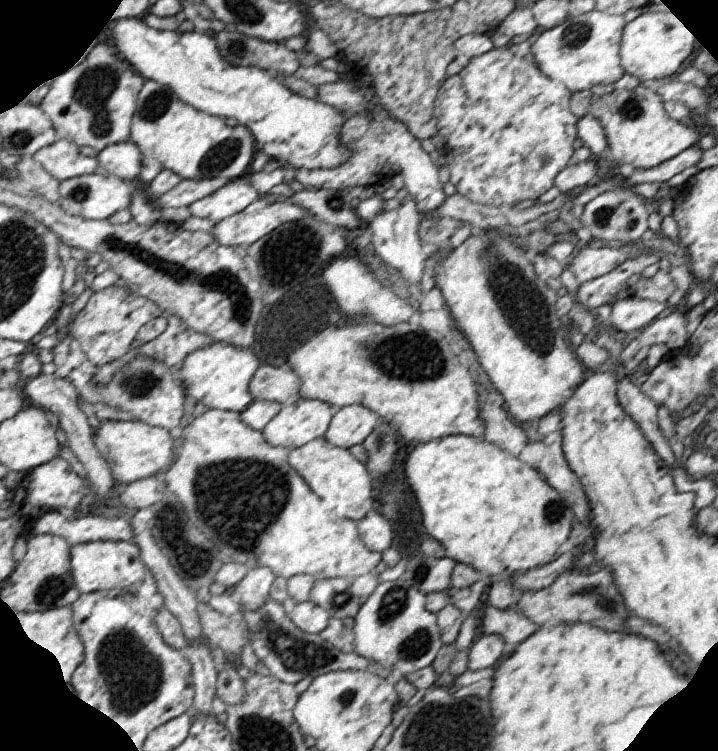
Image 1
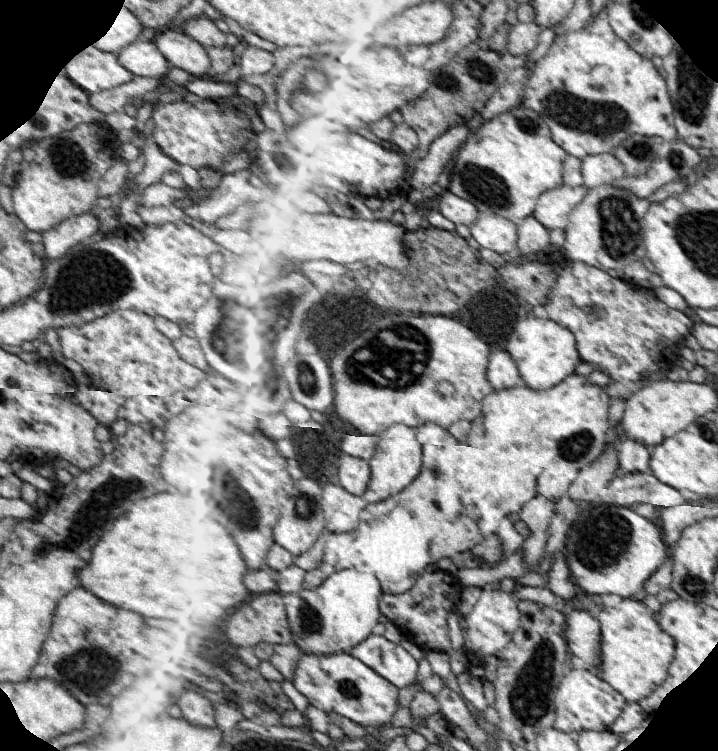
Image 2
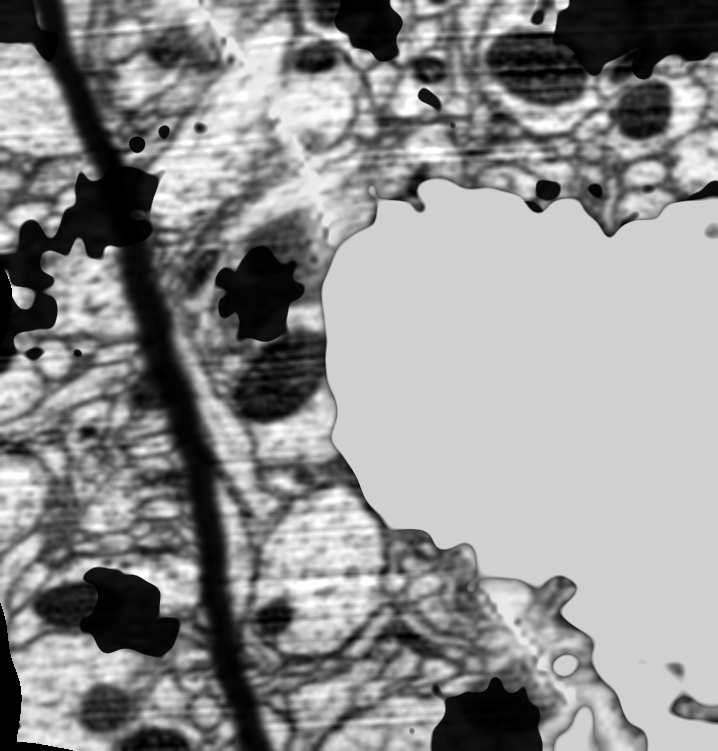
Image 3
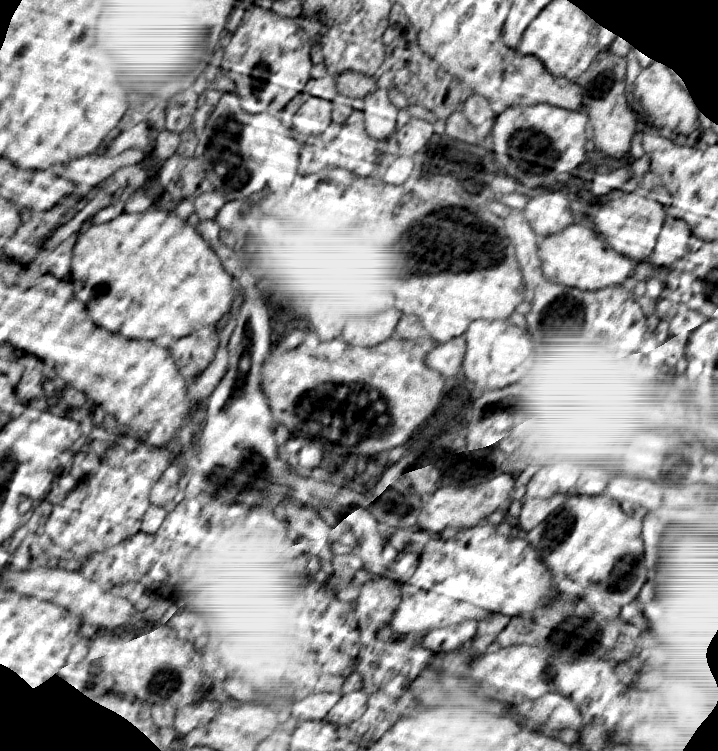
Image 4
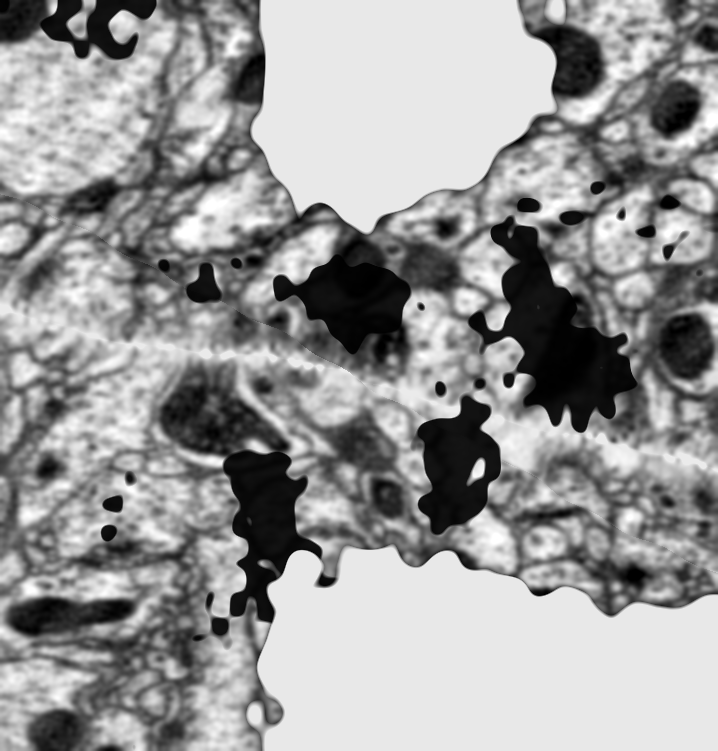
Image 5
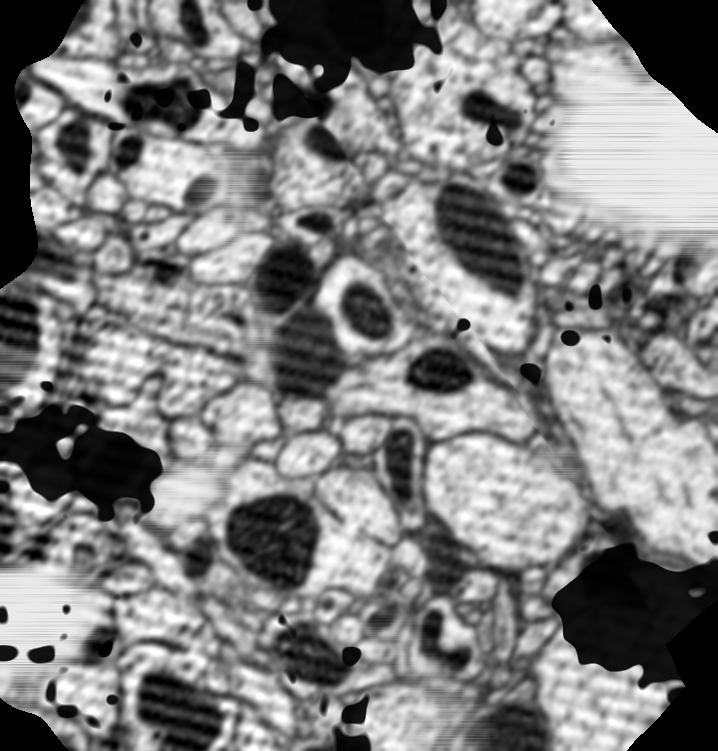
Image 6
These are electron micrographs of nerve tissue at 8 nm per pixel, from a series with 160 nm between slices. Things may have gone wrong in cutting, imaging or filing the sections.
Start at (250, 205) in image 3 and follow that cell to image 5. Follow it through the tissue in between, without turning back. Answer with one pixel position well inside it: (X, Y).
(305, 257)

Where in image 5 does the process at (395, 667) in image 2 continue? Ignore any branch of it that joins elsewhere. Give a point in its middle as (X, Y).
(543, 542)

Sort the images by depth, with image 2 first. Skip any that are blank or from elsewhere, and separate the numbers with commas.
2, 5, 4, 3, 1, 6

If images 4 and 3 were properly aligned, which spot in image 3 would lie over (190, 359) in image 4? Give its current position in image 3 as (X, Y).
(263, 519)

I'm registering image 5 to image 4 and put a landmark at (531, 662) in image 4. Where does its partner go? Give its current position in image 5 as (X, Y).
(216, 97)

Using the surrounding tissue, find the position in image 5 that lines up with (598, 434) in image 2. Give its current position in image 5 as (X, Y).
(589, 279)

